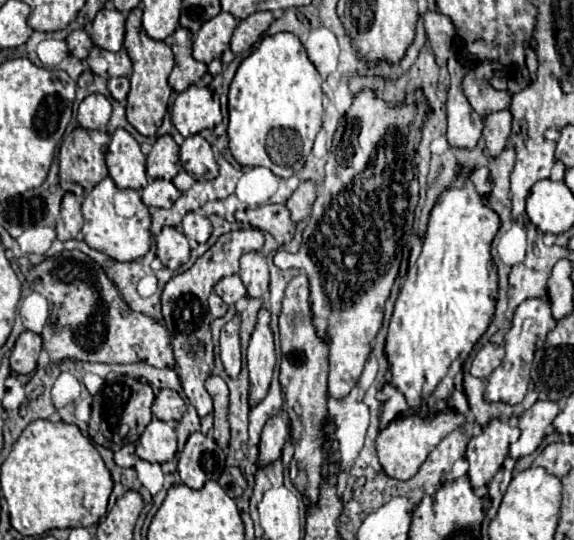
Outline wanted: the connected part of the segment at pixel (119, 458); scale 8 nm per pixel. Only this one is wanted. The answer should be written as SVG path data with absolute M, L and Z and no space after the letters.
M128 444L128 446L122 446L118 452L114 452L114 462L122 468L132 468L134 466L134 460L136 460L136 454L134 454L134 444Z

